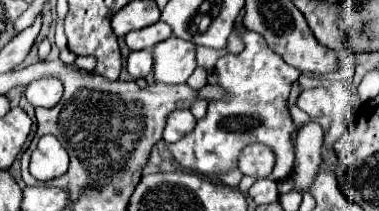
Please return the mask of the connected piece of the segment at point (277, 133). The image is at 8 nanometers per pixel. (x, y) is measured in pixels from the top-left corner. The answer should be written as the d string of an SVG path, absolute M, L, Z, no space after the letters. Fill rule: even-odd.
M240 29L238 35L244 41L244 51L238 55L226 53L216 63L220 75L218 83L228 91L228 99L210 101L208 113L196 123L196 129L180 141L170 143L168 151L186 171L214 179L238 167L238 155L246 145L264 143L276 149L276 169L286 171L278 173L278 177L290 175L294 165L294 147L290 143L290 131L294 131L294 123L287 100L290 87L298 79L300 71L290 67L282 57L278 57L278 53L268 47L262 35L250 29Z

